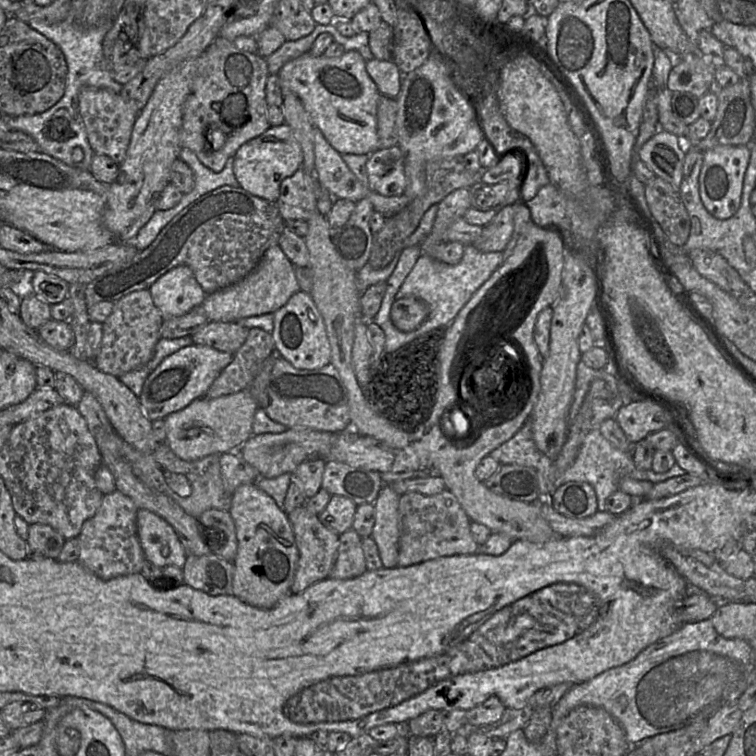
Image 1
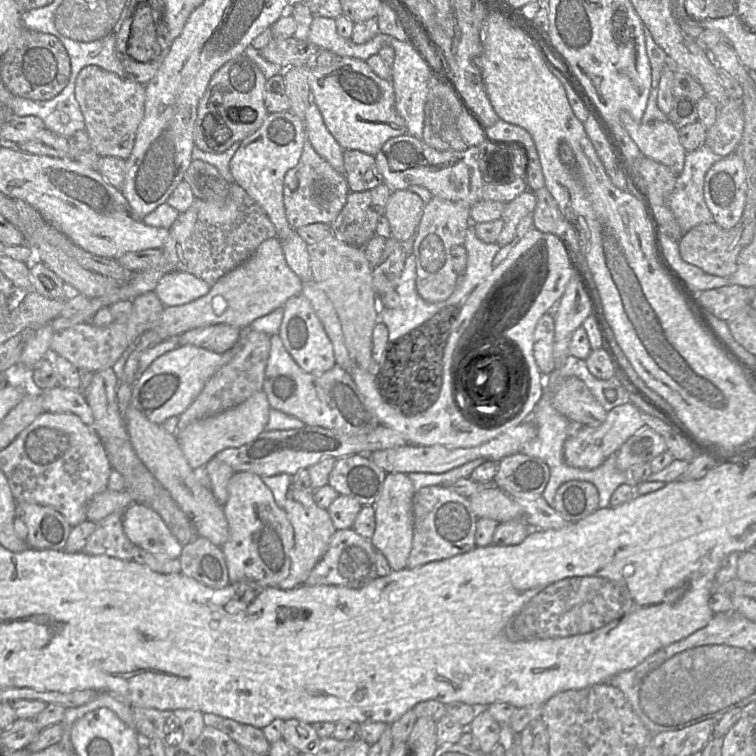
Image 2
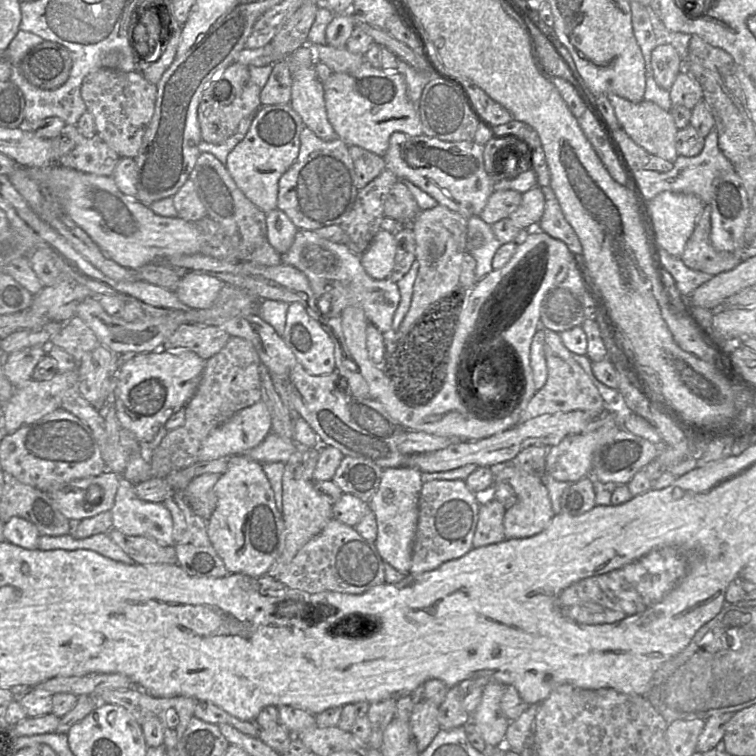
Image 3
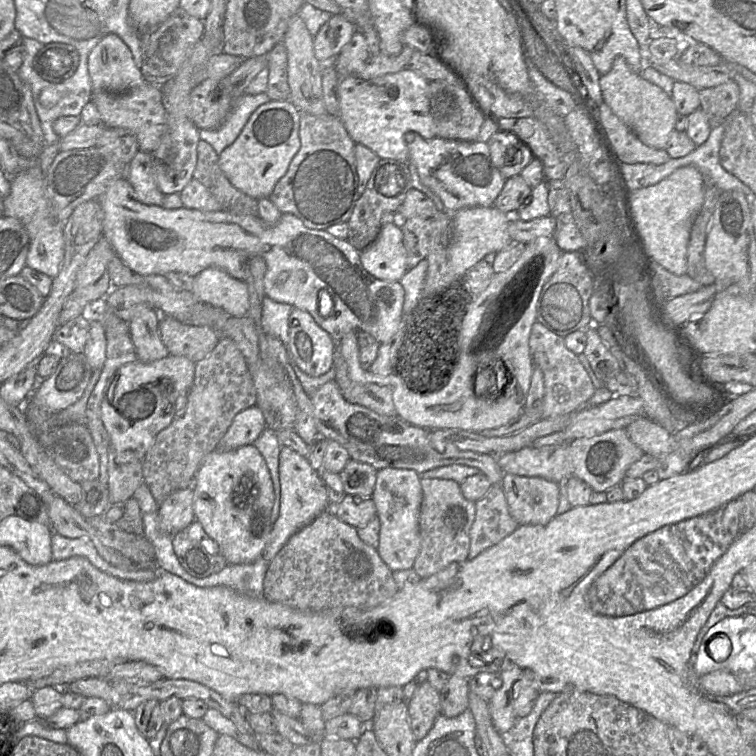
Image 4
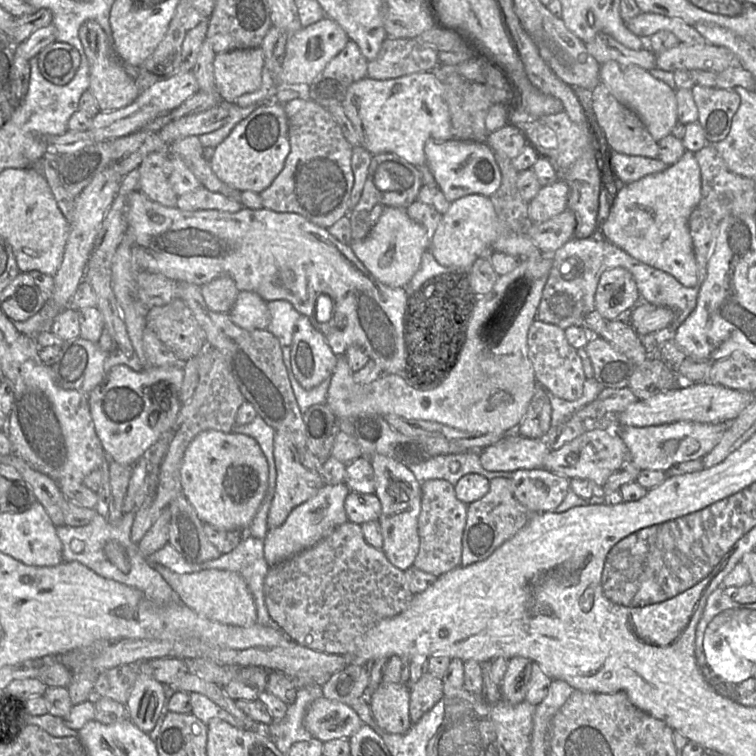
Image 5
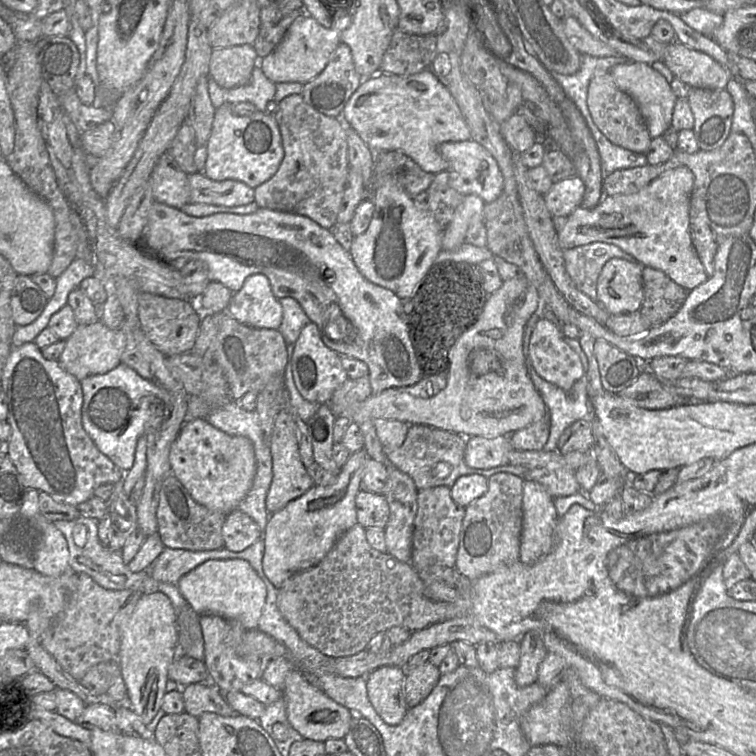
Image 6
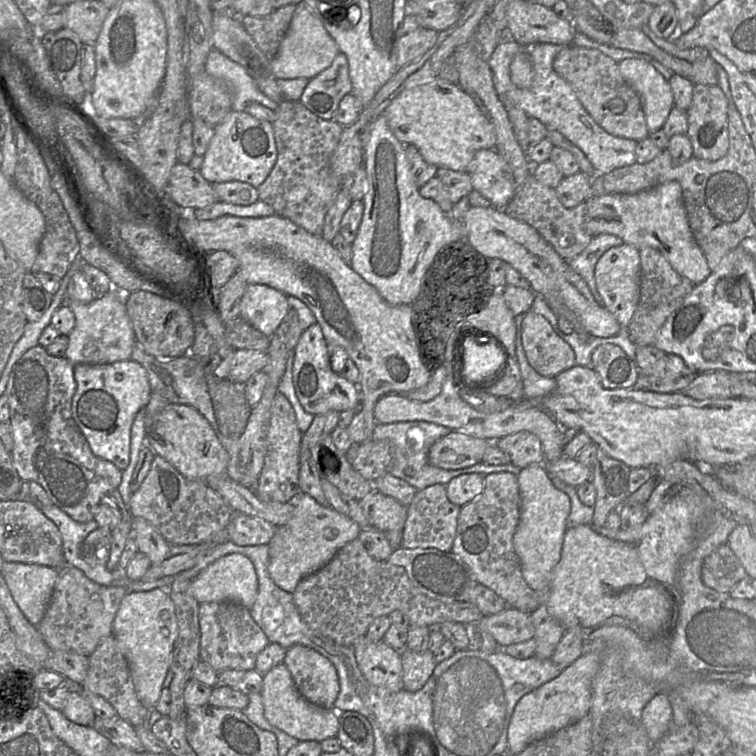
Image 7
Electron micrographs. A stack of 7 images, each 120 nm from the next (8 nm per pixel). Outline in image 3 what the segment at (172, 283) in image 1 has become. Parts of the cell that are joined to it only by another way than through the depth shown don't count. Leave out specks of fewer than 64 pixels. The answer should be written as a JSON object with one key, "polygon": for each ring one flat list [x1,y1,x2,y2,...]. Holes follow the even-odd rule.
{"polygon":[[188,273,172,290,178,299,193,309,208,309,214,305,224,283,205,273]]}

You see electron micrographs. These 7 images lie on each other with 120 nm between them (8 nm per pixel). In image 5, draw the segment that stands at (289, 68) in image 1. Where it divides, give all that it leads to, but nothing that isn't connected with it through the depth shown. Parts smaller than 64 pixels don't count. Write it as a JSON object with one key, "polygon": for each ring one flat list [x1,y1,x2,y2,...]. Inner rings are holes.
{"polygon":[[432,71,417,72,386,80,365,77,348,87,342,106,357,132,360,145,372,155,390,153,414,166,426,165,424,146,427,141,448,141,454,138,451,117,444,98,444,86]]}

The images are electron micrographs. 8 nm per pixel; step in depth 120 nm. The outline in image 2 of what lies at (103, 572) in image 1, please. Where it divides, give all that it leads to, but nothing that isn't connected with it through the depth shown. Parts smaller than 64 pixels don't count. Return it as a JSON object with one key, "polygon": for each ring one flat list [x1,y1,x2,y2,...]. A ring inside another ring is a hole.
{"polygon":[[116,511,97,522,82,552,89,555,107,555,121,560,132,560,134,544,123,530,123,513]]}

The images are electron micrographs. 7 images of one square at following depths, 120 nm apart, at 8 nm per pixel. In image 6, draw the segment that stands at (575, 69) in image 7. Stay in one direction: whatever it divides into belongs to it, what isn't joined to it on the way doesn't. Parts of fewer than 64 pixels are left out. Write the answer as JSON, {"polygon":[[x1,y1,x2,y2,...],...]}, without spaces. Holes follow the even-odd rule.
{"polygon":[[610,70,594,73,588,87,587,105,594,123,612,143,634,152,647,152,652,138,646,121,635,100,617,86]]}

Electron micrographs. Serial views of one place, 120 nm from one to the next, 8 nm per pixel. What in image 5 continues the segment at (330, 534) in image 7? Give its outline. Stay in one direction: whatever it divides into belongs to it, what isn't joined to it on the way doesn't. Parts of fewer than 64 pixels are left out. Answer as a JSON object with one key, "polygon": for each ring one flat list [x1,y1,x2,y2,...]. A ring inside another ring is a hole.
{"polygon":[[345,482,325,484,313,497,295,507,282,525,269,529,264,538,264,558,269,567,315,545,347,522,344,503,349,493,350,489]]}

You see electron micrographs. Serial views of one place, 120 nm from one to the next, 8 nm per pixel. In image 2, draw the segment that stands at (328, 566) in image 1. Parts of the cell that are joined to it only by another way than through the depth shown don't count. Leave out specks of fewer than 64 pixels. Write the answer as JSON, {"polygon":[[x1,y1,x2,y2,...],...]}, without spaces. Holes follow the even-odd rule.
{"polygon":[[291,486,283,509,294,530,294,546,291,551,289,574,277,587,290,590,305,584,314,566,326,553,336,529,327,509,321,508,315,503,313,491,301,490]]}

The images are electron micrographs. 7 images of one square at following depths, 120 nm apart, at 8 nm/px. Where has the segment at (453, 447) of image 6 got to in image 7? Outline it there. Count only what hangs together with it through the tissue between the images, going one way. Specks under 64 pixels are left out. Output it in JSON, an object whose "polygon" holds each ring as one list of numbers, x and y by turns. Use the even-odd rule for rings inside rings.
{"polygon":[[406,421,387,424,377,422,372,434,372,440,388,441,391,444,393,461,390,464,390,474,405,480,417,490,422,490,433,484,446,486,454,477,468,473,479,473,483,476,496,472,510,472,516,476,520,473,521,468,512,464,490,465,480,462,473,466,457,470,446,470,431,465,428,459,430,447,451,431,450,428,426,421]]}

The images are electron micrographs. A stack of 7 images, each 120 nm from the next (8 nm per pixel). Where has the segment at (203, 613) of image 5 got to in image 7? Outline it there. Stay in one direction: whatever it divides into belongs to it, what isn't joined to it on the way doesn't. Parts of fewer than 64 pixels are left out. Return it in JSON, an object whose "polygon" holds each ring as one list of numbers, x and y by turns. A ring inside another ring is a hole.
{"polygon":[[233,553,217,559,191,581,194,598,199,604,237,602,247,609,254,604,258,593,258,579,252,562,244,555]]}

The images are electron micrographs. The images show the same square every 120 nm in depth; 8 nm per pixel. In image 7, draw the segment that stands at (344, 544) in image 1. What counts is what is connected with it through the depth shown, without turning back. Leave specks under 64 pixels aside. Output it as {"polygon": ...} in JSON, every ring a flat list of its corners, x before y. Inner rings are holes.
{"polygon":[[359,538,343,546,319,571,301,580,292,595,299,614,310,629,344,646,353,646,356,640,365,637,376,618,388,616,395,610,402,611,411,626,438,627,443,622,458,622,474,627,484,617,472,602,443,602,419,593,403,567,392,565,387,560,372,558]]}

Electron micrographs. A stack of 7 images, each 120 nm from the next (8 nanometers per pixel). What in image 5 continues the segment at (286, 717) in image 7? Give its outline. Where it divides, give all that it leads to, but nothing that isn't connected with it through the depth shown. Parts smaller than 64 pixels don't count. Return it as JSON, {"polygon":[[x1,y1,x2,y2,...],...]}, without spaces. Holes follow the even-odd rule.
{"polygon":[[321,696,310,704,303,724,313,738,324,743,349,739,363,723,350,706]]}

